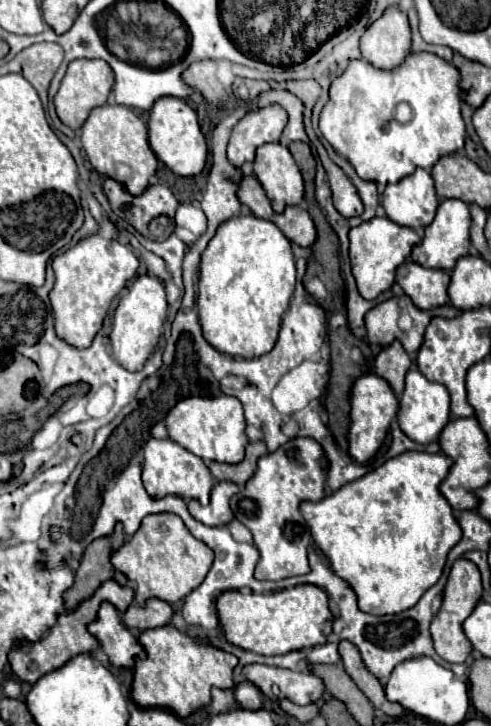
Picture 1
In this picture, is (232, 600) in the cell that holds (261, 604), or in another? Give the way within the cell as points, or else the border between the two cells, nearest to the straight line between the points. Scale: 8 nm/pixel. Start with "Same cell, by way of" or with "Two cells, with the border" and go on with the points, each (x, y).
Same cell, by way of (235, 613)

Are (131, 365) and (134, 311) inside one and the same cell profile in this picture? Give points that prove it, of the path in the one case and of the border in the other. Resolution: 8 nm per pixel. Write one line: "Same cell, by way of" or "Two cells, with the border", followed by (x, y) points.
Same cell, by way of (135, 326)

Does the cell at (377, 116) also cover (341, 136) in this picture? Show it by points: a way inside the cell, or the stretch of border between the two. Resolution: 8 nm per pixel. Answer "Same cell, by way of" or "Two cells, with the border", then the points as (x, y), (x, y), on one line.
Same cell, by way of (359, 127)

